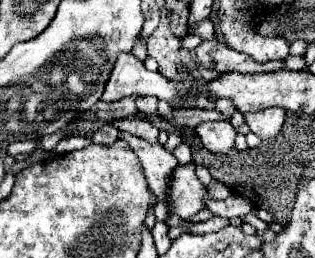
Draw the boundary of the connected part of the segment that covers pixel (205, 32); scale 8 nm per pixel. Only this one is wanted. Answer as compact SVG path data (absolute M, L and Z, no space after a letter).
M203 20L203 24L199 24L191 34L201 36L203 40L213 40L215 38L215 34L213 34L213 22L211 20Z

